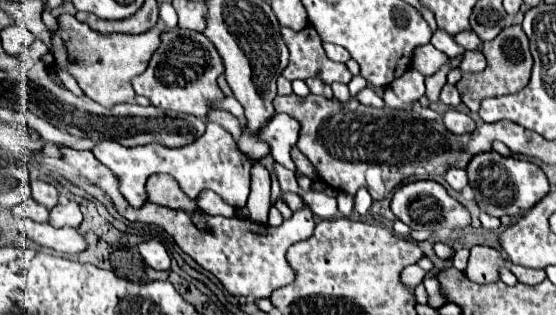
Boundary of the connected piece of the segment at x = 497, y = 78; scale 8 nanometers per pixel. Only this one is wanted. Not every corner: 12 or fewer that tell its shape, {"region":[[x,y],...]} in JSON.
{"region":[[519,25],[483,43],[487,67],[457,83],[471,113],[485,97],[517,93],[533,59]]}

